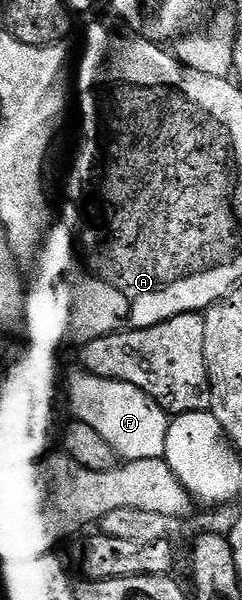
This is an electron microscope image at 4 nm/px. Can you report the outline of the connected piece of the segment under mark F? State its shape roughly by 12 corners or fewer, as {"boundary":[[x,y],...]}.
{"boundary":[[84,369],[74,416],[122,460],[162,458],[171,419],[135,385]]}

